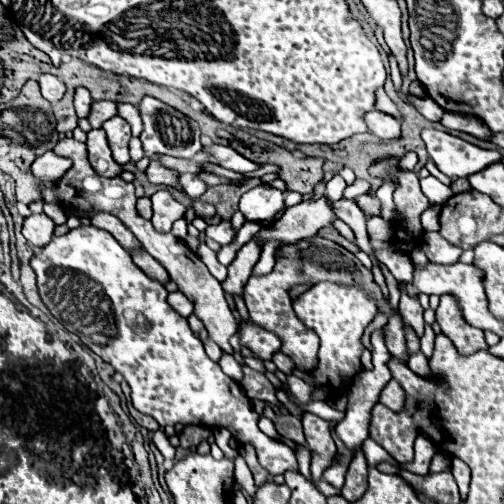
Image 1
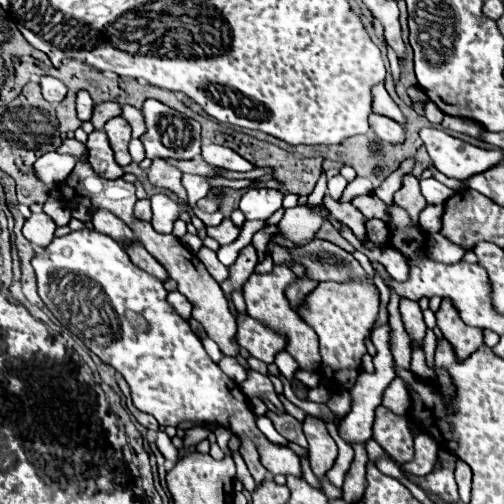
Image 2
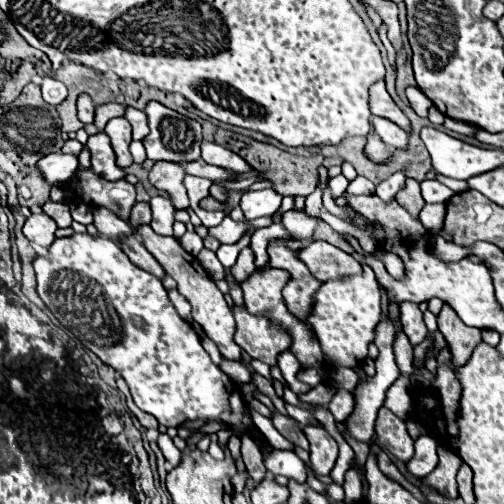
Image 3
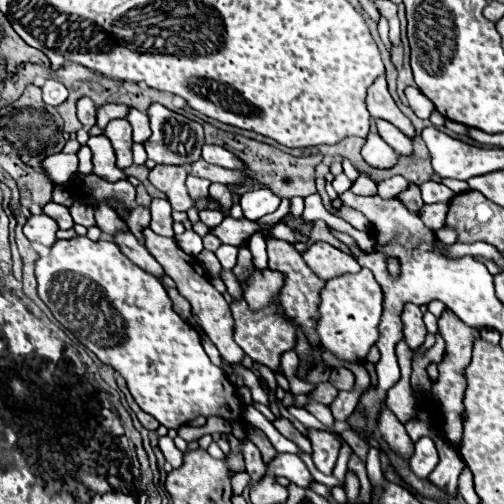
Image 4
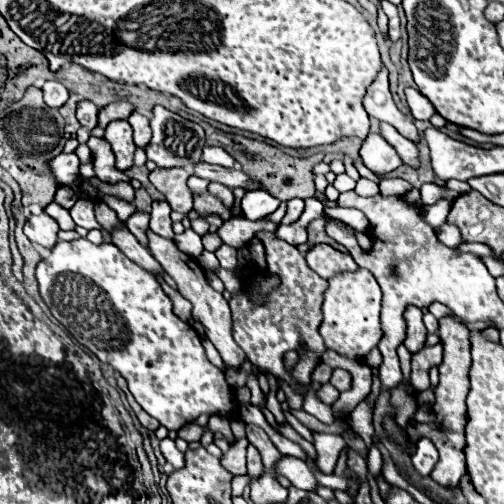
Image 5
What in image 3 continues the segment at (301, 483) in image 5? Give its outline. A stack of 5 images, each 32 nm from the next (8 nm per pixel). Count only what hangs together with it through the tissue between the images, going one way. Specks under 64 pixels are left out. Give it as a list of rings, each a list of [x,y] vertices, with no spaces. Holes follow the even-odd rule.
[[[284,450],[266,452],[264,464],[266,464],[268,472],[272,472],[274,476],[282,474],[282,476],[296,480],[296,482],[306,482],[306,478],[308,478],[304,462],[294,452],[284,452]]]

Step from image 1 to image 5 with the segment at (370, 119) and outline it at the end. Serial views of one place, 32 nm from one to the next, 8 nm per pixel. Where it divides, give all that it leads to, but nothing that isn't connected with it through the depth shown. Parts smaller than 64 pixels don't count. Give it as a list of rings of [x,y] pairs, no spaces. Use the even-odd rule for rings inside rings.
[[[382,124],[380,134],[384,136],[384,140],[388,144],[392,144],[396,148],[396,152],[400,154],[400,158],[404,160],[404,164],[412,166],[412,168],[420,168],[420,158],[418,158],[418,148],[414,142],[406,140],[400,132],[396,132],[396,128],[390,128],[388,124]]]

